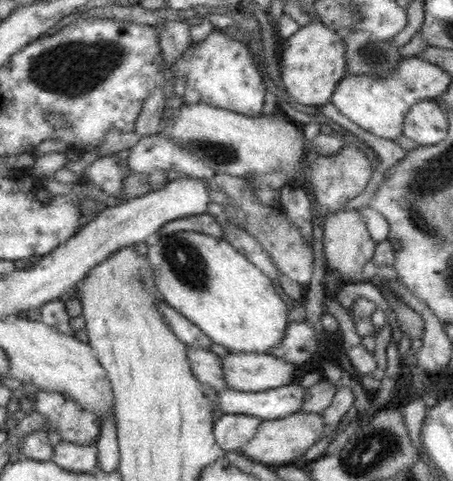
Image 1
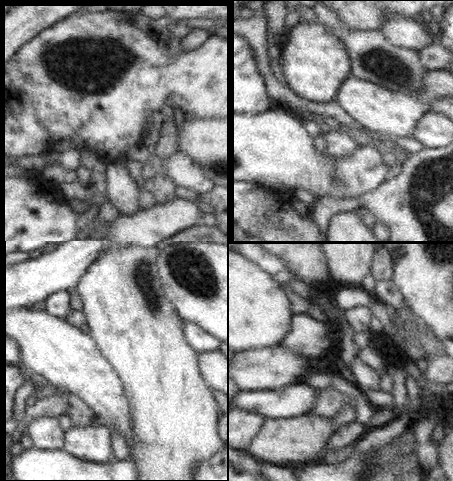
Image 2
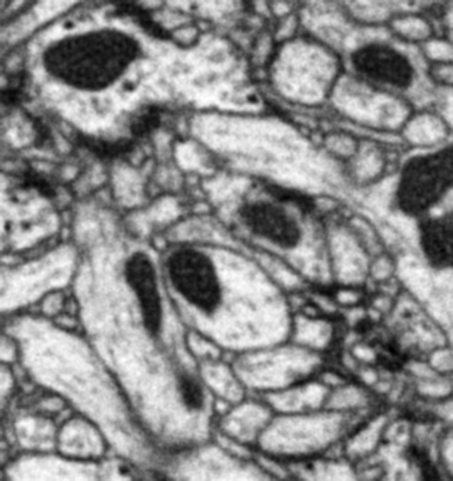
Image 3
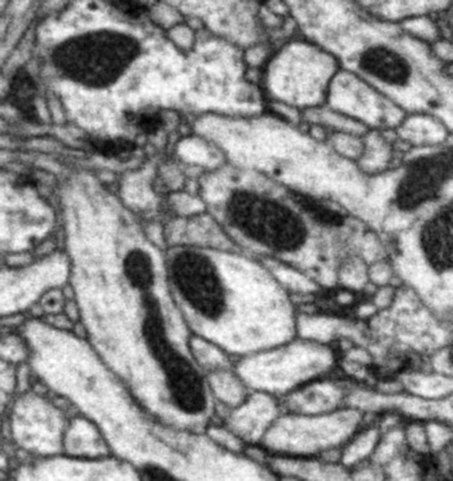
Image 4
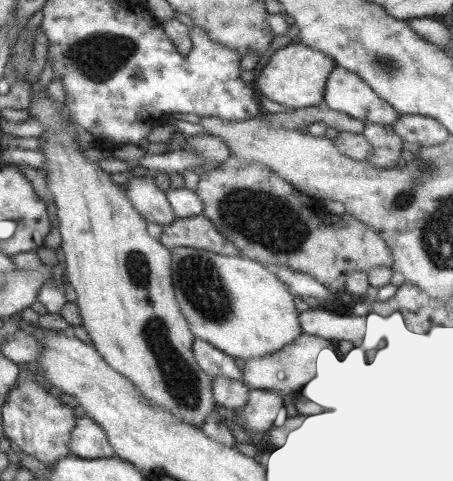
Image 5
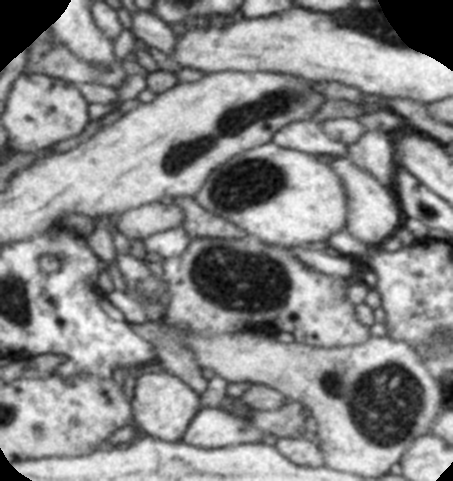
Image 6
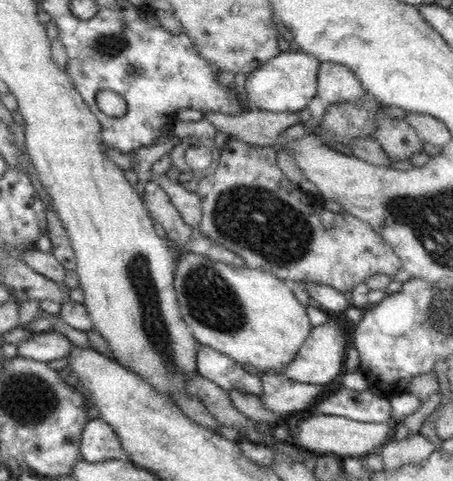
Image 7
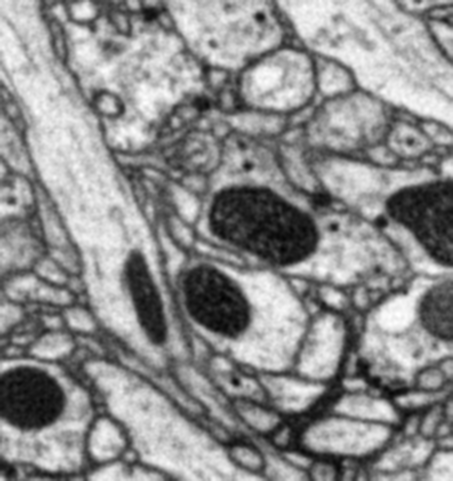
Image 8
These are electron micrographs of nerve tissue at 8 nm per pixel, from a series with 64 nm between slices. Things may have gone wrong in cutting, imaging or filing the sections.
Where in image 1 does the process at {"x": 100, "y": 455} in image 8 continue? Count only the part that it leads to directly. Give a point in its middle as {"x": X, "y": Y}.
{"x": 76, "y": 458}

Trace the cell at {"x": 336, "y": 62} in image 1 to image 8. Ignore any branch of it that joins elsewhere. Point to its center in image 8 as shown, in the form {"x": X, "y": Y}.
{"x": 281, "y": 82}

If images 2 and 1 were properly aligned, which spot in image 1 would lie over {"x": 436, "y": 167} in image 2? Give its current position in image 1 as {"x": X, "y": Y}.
{"x": 426, "y": 165}

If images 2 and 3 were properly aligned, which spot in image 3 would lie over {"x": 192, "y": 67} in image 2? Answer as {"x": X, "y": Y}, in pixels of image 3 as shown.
{"x": 188, "y": 60}

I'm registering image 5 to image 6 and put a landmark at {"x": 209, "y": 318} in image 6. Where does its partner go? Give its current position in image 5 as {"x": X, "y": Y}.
{"x": 264, "y": 174}

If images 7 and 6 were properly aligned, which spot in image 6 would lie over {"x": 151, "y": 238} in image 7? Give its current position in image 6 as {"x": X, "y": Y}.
{"x": 164, "y": 191}

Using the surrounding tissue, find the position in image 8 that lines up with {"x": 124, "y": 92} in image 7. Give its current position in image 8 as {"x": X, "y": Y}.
{"x": 123, "y": 94}

